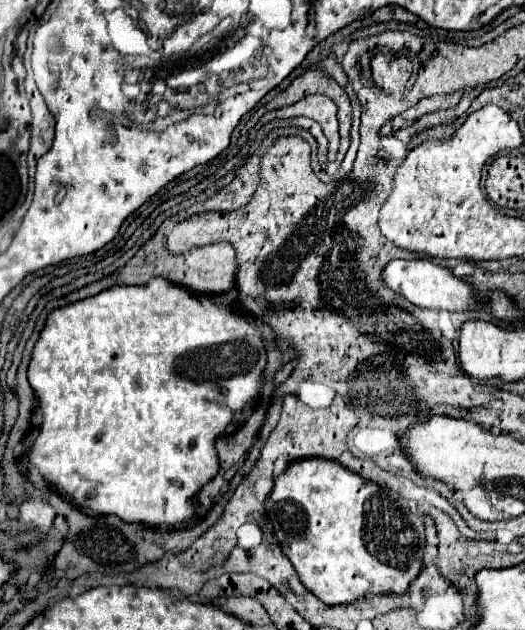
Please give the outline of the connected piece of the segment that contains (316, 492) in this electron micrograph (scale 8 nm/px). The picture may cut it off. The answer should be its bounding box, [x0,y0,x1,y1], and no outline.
[265,457,425,605]

